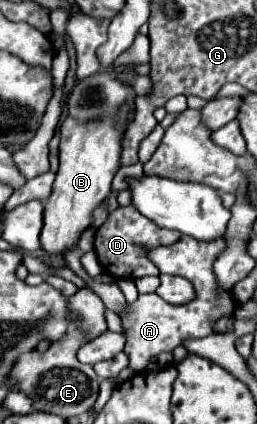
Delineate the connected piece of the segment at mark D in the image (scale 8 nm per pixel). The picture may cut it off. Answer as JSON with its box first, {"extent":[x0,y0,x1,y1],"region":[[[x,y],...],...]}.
{"extent":[94,204,180,278],"region":[[[132,204],[130,206],[120,206],[114,210],[114,214],[108,216],[108,220],[96,230],[96,240],[94,240],[94,250],[98,256],[98,262],[102,270],[114,278],[142,278],[142,276],[158,276],[159,270],[142,254],[144,248],[154,248],[154,246],[170,246],[180,240],[180,234],[176,230],[166,230],[150,222],[146,216],[142,216]]]}

